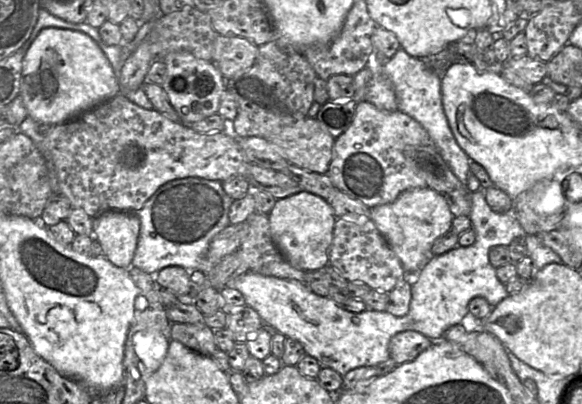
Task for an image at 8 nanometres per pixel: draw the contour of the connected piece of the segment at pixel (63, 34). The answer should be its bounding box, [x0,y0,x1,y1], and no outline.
[19,28,119,125]

